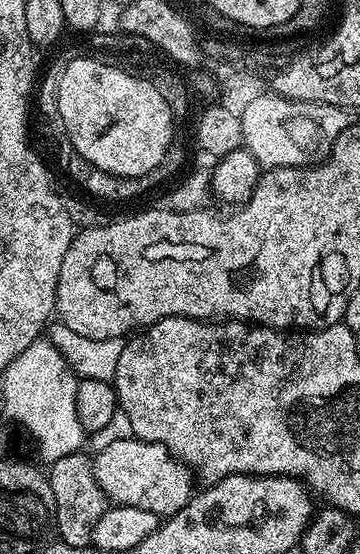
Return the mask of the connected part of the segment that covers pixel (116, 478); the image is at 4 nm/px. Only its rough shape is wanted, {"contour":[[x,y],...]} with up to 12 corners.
{"contour":[[131,437],[97,451],[111,504],[169,517],[196,491],[162,444]]}

